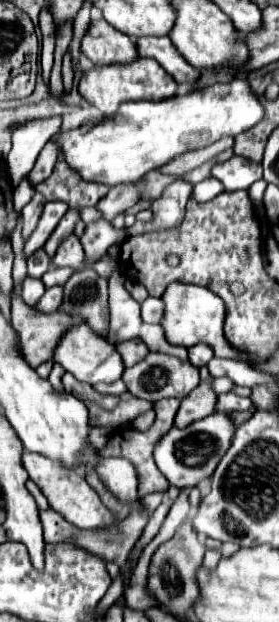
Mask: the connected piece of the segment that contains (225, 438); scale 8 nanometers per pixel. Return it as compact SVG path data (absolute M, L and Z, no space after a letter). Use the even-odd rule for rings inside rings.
M210 414L202 420L192 422L186 428L172 426L170 432L166 432L154 446L154 462L160 468L160 472L168 478L170 484L178 488L194 488L200 480L210 476L226 450L230 448L232 436L234 436L234 424L226 414Z

